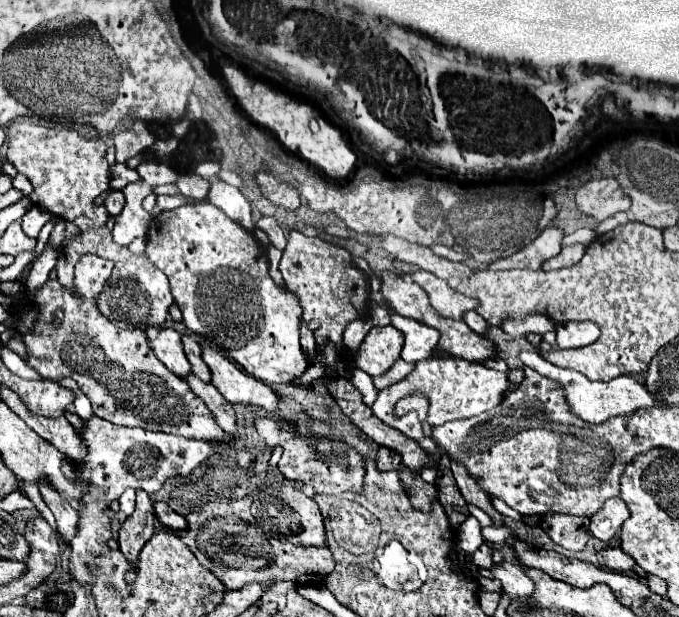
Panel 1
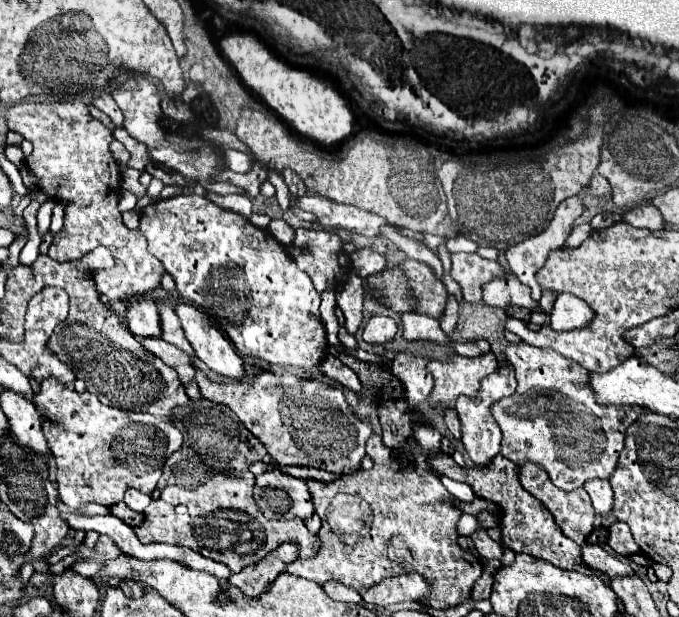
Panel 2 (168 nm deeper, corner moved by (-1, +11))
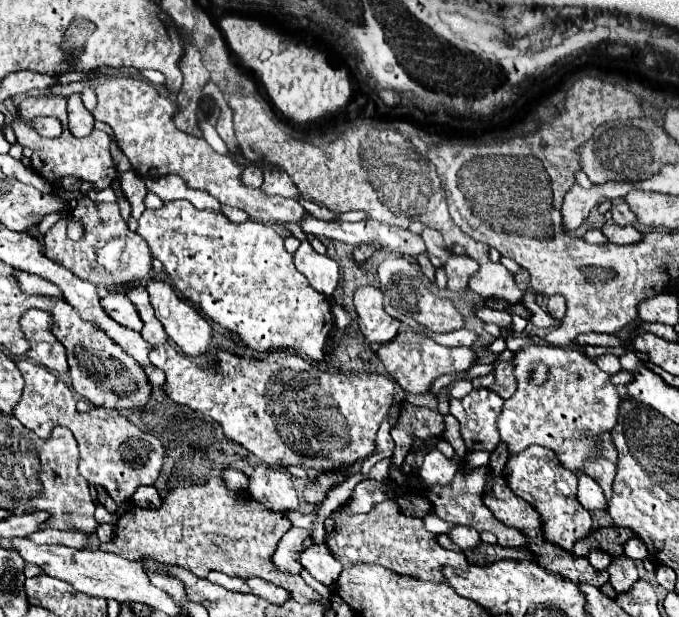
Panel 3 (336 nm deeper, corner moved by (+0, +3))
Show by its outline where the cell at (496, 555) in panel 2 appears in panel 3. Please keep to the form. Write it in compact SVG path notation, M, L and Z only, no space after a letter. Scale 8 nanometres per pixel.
M461 524L453 526L453 528L447 532L447 536L449 536L451 542L455 542L461 550L475 548L475 546L481 542L481 540L479 540L479 532L477 532L475 528L471 528L471 526L461 526Z

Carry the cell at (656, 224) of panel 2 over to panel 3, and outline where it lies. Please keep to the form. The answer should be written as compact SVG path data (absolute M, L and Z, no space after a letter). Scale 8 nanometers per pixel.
M619 202L619 204L613 204L611 206L611 216L617 224L621 226L627 226L627 224L635 224L635 214L629 210L629 206L625 202Z

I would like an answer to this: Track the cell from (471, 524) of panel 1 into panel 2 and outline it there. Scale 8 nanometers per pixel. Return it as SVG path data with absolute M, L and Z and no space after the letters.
M442 476L442 482L446 484L446 488L450 488L450 492L460 500L460 502L474 502L476 500L476 494L472 492L472 488L464 482L454 482L446 476Z

